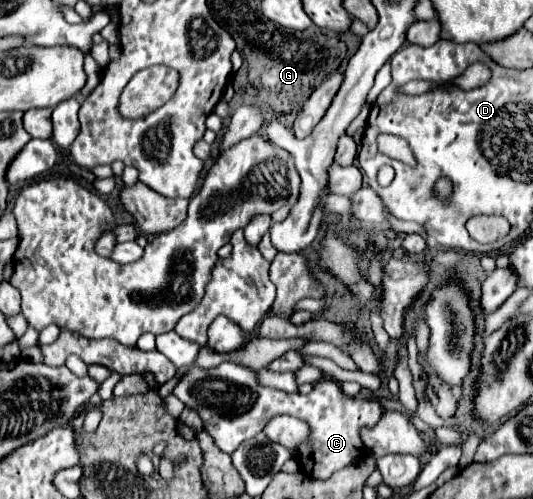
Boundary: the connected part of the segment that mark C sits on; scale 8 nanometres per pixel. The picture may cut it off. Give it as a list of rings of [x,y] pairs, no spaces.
[[[223,362],[215,368],[191,368],[175,384],[173,394],[203,420],[203,432],[207,432],[215,446],[227,454],[233,454],[241,442],[253,438],[263,430],[269,418],[275,414],[291,414],[310,426],[307,444],[297,448],[297,459],[302,470],[313,480],[327,480],[335,470],[345,468],[351,460],[361,458],[363,442],[359,438],[361,426],[373,426],[379,420],[379,402],[369,402],[361,396],[347,398],[333,380],[321,380],[309,394],[287,394],[271,388],[263,388],[257,382],[255,370]]]

